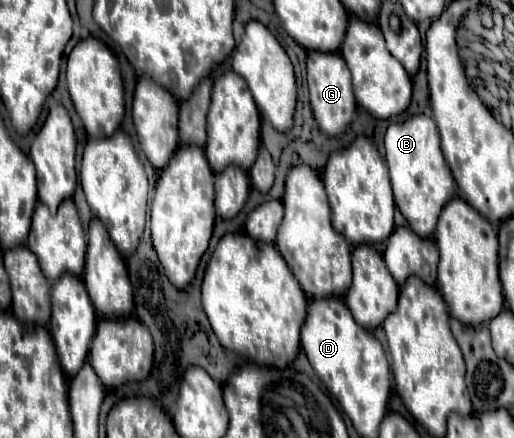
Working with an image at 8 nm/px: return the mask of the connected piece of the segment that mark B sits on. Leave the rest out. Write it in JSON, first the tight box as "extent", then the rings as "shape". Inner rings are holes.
{"extent":[384,115,456,239],"shape":[[[414,115],[402,123],[394,123],[384,135],[384,149],[396,207],[406,217],[410,229],[416,235],[430,239],[434,235],[436,219],[444,203],[456,195],[456,183],[440,151],[440,135],[436,131],[436,123],[428,115]]]}

